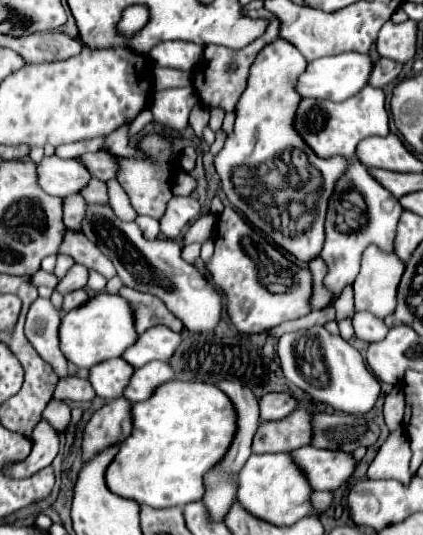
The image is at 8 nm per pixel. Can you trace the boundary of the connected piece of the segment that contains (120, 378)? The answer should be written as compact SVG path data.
M108 359L90 369L88 381L98 397L116 399L124 395L124 389L132 377L134 369L124 359Z

